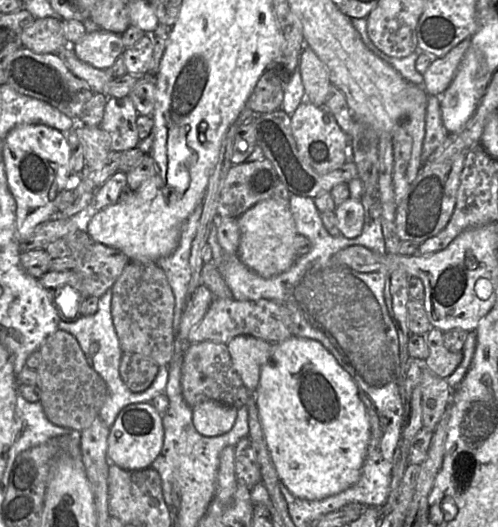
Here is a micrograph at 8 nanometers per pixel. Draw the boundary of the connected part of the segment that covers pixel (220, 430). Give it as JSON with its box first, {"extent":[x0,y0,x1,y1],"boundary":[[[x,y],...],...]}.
{"extent":[193,400,238,437],"boundary":[[[207,400],[193,409],[193,424],[197,432],[205,437],[216,437],[229,432],[237,419],[238,409]]]}

